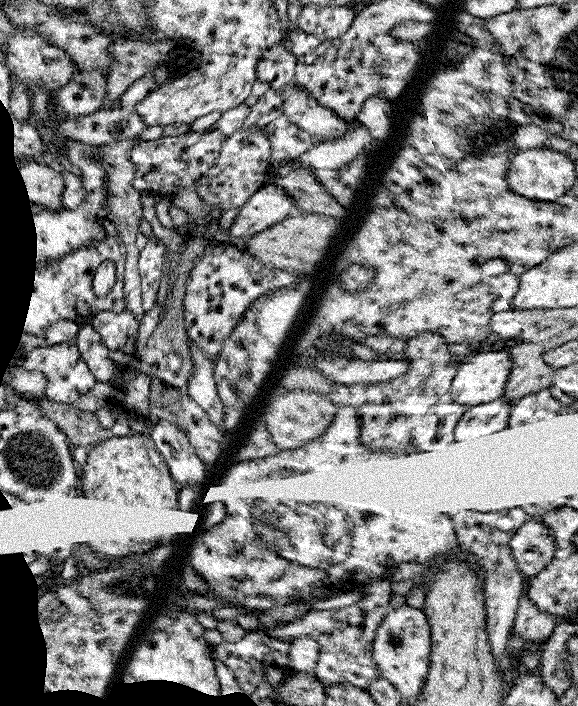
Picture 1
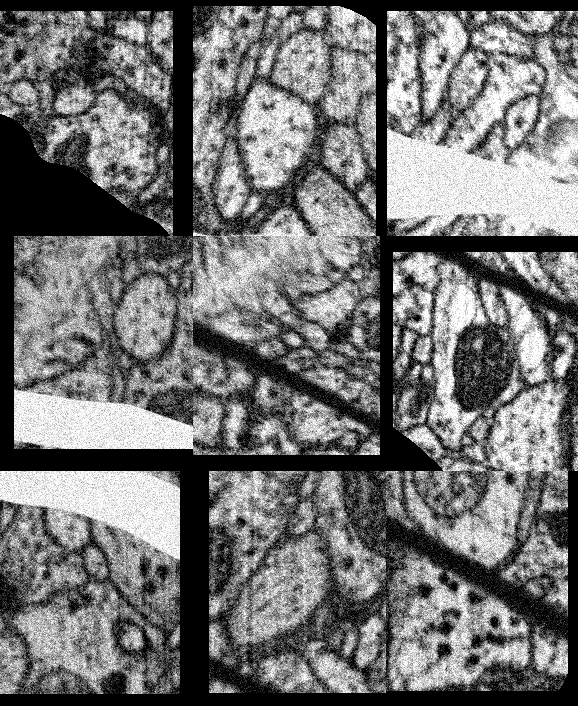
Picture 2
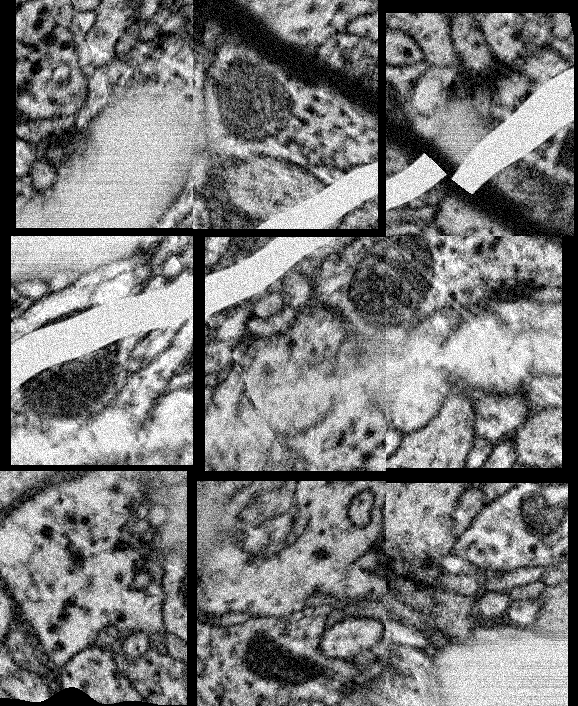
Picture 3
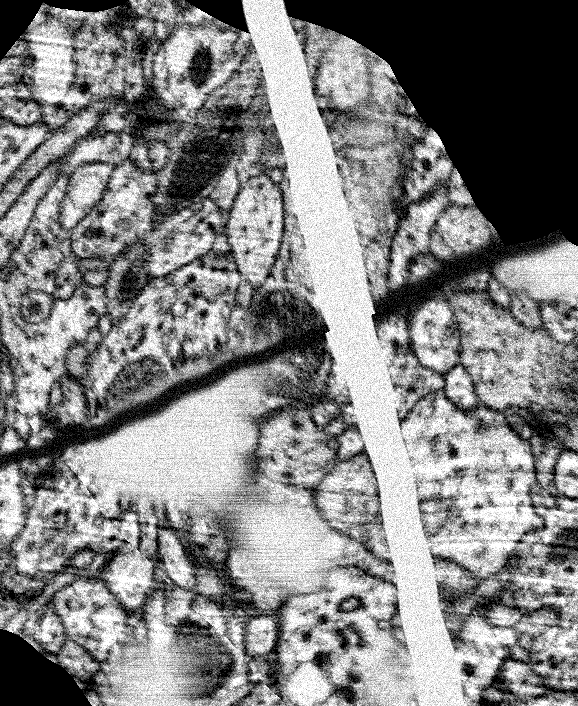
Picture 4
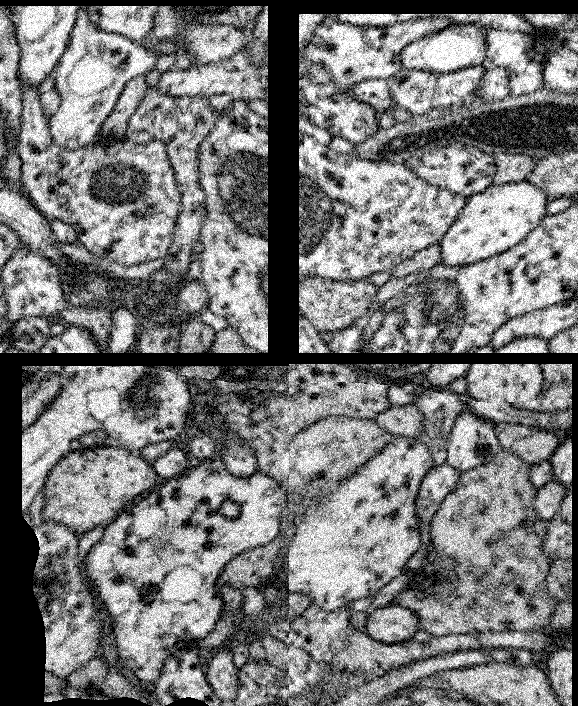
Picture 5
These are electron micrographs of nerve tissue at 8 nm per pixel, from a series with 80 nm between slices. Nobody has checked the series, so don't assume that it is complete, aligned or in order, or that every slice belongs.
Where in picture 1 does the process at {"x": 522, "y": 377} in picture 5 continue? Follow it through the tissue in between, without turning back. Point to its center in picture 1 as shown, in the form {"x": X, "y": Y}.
{"x": 573, "y": 278}

